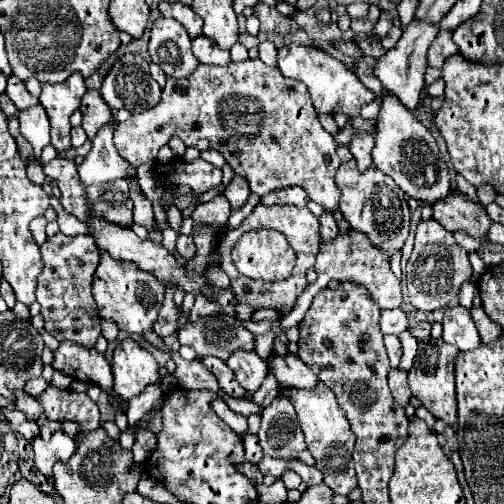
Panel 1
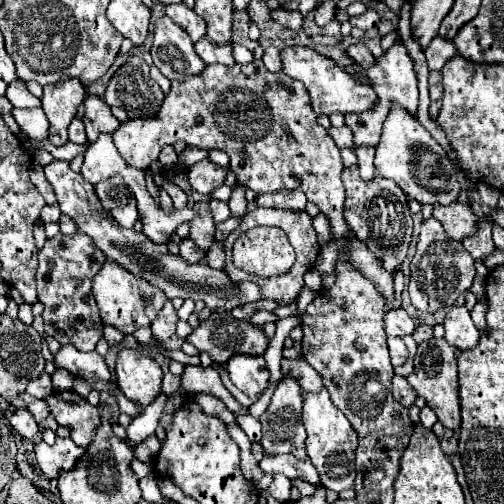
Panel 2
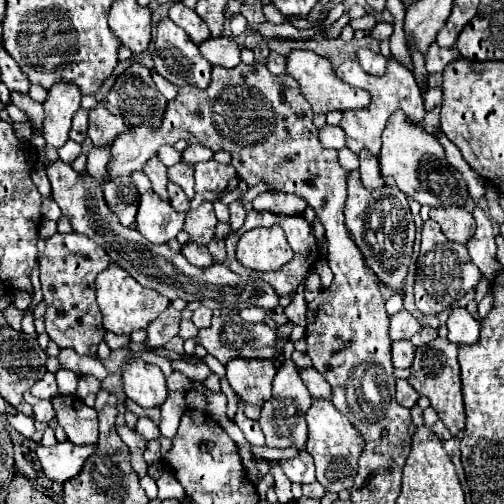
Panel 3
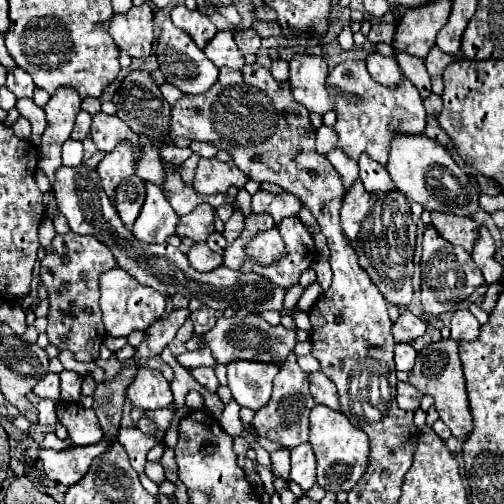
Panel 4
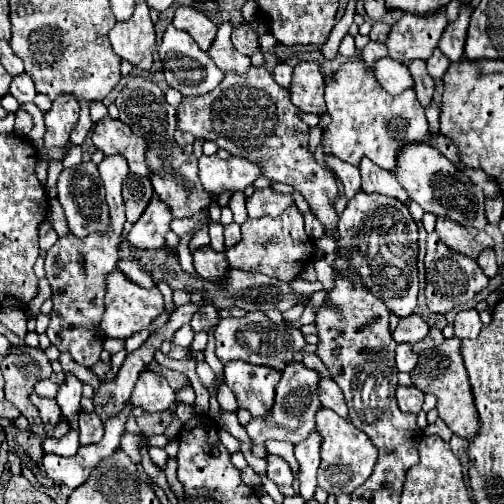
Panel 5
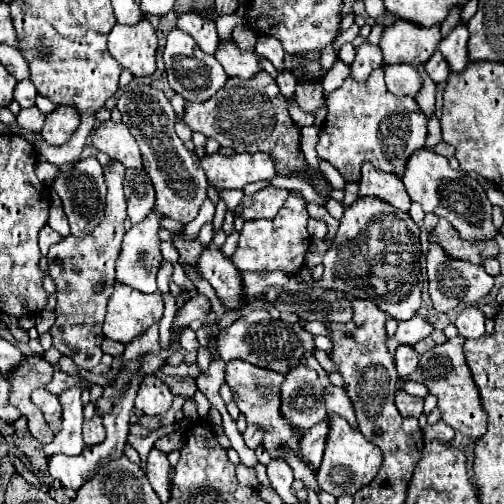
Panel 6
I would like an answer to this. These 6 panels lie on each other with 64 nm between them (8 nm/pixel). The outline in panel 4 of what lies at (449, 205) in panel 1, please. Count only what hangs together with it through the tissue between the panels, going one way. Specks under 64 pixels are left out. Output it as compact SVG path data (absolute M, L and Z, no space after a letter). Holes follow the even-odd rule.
M430 212L430 214L432 214L432 224L440 232L440 236L444 236L450 244L462 246L466 252L472 250L478 230L478 224L474 220L450 212Z

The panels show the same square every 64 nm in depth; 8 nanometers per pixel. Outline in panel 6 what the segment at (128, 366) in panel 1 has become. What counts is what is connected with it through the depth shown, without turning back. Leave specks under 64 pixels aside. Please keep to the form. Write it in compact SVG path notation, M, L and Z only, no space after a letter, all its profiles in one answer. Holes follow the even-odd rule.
M150 374L144 376L144 380L140 382L136 394L136 408L148 416L158 416L172 406L172 398L174 394L170 392L170 388L158 376Z

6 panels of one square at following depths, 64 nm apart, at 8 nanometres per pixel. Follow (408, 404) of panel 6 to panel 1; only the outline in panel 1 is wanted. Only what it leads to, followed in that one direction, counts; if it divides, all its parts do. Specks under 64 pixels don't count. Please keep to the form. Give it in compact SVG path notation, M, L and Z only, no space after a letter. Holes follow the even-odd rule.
M392 368L390 374L388 374L388 386L390 386L390 392L394 396L394 400L400 404L400 406L406 406L412 392L408 388L408 372L406 370L400 370L400 368Z

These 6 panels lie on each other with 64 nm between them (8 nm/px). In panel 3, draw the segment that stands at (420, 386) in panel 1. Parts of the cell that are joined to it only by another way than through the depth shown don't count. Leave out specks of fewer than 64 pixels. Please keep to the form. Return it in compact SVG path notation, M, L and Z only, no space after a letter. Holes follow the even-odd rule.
M436 338L430 344L418 346L416 356L412 362L412 374L408 378L410 386L430 400L430 406L438 412L444 426L452 432L452 436L458 436L464 430L464 402L462 402L462 384L460 384L460 366L456 360L458 346L448 342L446 338Z

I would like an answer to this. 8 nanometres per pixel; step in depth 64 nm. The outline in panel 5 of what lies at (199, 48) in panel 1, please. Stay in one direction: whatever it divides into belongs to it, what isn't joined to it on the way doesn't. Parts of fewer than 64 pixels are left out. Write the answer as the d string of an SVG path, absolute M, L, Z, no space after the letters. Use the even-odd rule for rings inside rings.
M222 22L218 26L218 34L216 40L212 42L212 48L208 50L208 56L214 60L214 64L222 70L222 72L236 72L236 74L244 74L250 66L250 58L240 54L232 40L230 40L230 32L232 32L232 24L230 22Z

